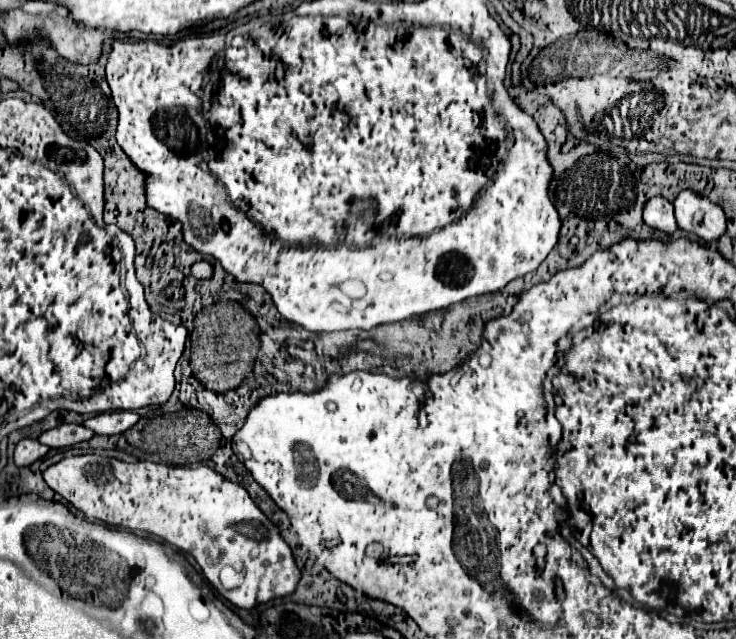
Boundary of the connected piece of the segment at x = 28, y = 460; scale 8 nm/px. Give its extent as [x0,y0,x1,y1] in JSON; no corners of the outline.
[14,439,50,467]

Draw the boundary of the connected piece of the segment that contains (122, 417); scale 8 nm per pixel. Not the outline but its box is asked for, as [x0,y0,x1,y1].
[84,411,140,435]

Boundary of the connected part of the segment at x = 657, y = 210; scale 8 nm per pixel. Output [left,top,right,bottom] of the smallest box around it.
[644,197,678,233]

